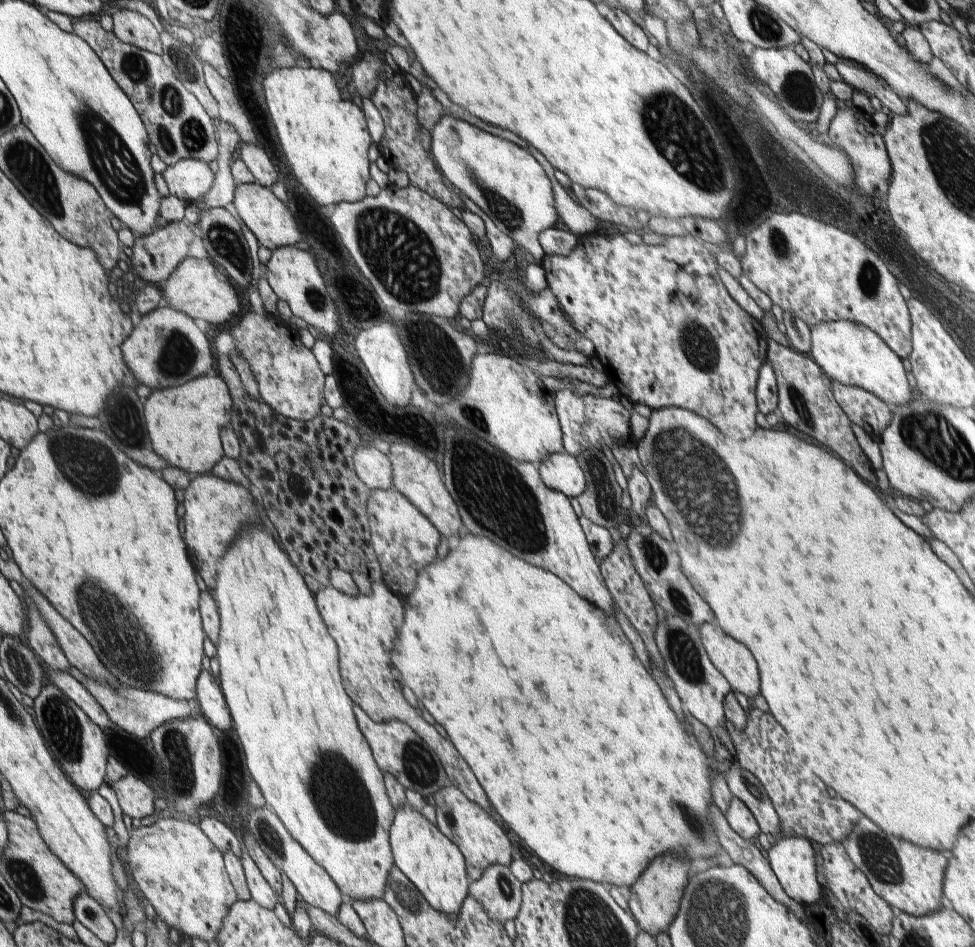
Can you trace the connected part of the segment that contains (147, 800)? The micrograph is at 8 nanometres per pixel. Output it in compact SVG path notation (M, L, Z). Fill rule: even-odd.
M127 773L118 782L109 784L116 794L122 812L141 822L142 818L154 815L156 796L146 782L138 780L132 773Z

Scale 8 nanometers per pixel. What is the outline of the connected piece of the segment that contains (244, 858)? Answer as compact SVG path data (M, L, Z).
M243 848L243 855L240 858L251 900L268 910L273 910L281 902L280 897L275 894L270 884L264 879L246 849Z

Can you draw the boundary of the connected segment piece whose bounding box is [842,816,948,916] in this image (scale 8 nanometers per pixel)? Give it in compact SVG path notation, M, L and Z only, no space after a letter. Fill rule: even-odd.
M866 816L854 824L842 846L848 858L856 864L856 868L860 868L860 872L868 878L872 890L888 902L892 909L913 916L926 916L930 912L936 912L946 903L942 882L944 870L948 866L947 853L922 848L908 840L892 836Z

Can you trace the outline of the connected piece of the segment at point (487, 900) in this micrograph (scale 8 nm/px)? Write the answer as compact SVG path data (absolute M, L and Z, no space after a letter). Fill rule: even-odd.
M494 864L479 880L470 881L468 894L483 905L492 920L504 925L509 920L515 920L520 911L521 886L509 866Z

